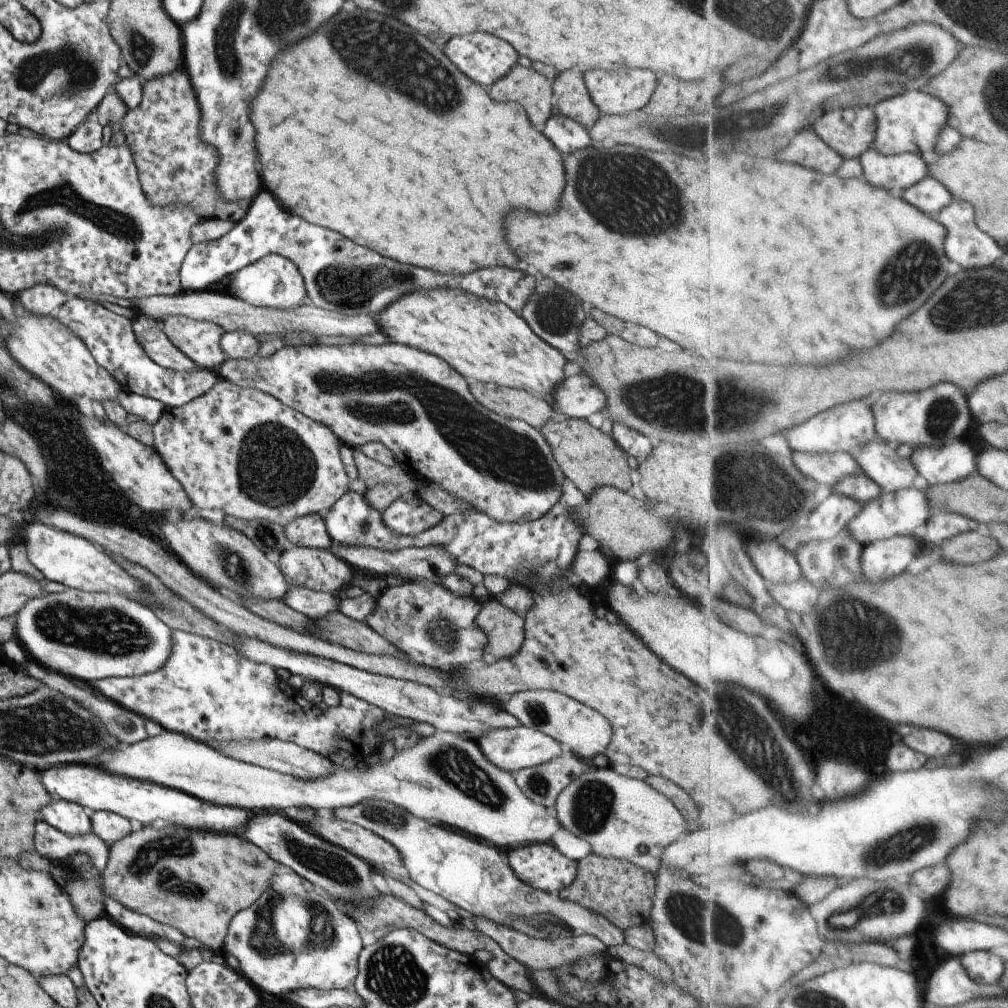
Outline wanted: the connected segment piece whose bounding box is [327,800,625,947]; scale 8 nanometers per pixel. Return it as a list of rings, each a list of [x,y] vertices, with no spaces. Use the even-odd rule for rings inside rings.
[[[363,800],[347,808],[335,808],[327,815],[361,826],[389,842],[401,856],[401,866],[415,884],[462,908],[468,916],[487,918],[499,926],[507,923],[505,928],[543,940],[587,935],[598,938],[606,947],[625,942],[625,932],[607,922],[601,914],[577,902],[561,900],[557,893],[547,894],[523,884],[495,847],[467,835],[455,834],[437,824],[429,824],[391,802]]]

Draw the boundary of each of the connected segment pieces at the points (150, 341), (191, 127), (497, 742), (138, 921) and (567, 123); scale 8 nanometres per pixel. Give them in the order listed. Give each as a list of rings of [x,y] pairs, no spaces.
[[[139,314],[131,320],[133,336],[135,336],[137,344],[141,344],[143,352],[149,356],[149,360],[167,370],[189,372],[196,368],[189,358],[167,340],[160,325],[155,319],[143,314]]]
[[[182,67],[171,74],[145,80],[141,85],[141,102],[125,112],[119,121],[124,143],[131,154],[138,181],[151,206],[187,204],[204,219],[239,222],[251,200],[225,202],[215,188],[213,170],[217,166],[217,152],[211,144],[199,140],[199,105],[196,94]]]
[[[519,725],[517,728],[495,728],[495,730],[485,732],[483,736],[479,736],[474,741],[481,750],[481,754],[485,756],[485,760],[489,760],[491,764],[508,773],[522,768],[539,766],[539,764],[543,764],[555,756],[561,756],[564,751],[563,746],[557,740],[553,740],[551,736],[528,729],[523,725]]]
[[[115,900],[104,901],[104,916],[107,916],[118,927],[123,928],[128,933],[141,937],[151,936],[151,938],[159,938],[159,940],[169,940],[175,944],[183,942],[186,939],[179,930],[171,928],[165,924],[159,924],[149,918],[149,916],[141,915],[121,906]]]
[[[551,114],[543,125],[543,136],[549,138],[549,142],[563,154],[573,154],[577,150],[597,145],[589,138],[584,126],[571,118],[565,118],[563,114]]]

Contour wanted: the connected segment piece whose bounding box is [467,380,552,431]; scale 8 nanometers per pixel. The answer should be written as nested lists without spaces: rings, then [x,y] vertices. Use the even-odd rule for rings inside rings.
[[[467,381],[471,396],[485,408],[505,418],[519,419],[539,431],[551,416],[548,403],[535,395],[517,390],[503,388],[493,382]]]

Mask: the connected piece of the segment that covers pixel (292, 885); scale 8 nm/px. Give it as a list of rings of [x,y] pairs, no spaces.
[[[278,870],[269,882],[271,884],[267,890],[263,890],[251,906],[241,909],[229,920],[223,938],[222,955],[231,954],[239,964],[241,975],[257,989],[279,999],[285,998],[291,990],[297,988],[328,991],[351,986],[357,976],[357,960],[362,949],[353,920],[337,910],[327,894],[315,892],[309,882],[291,870]]]

